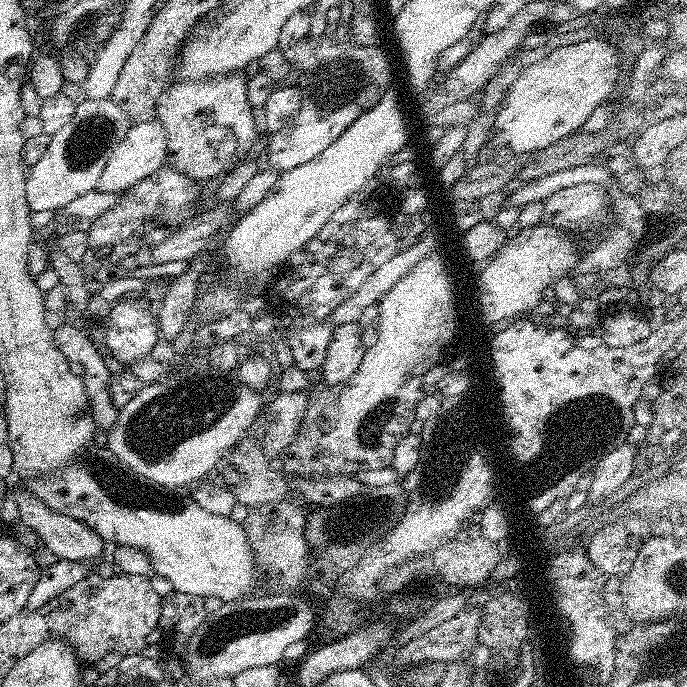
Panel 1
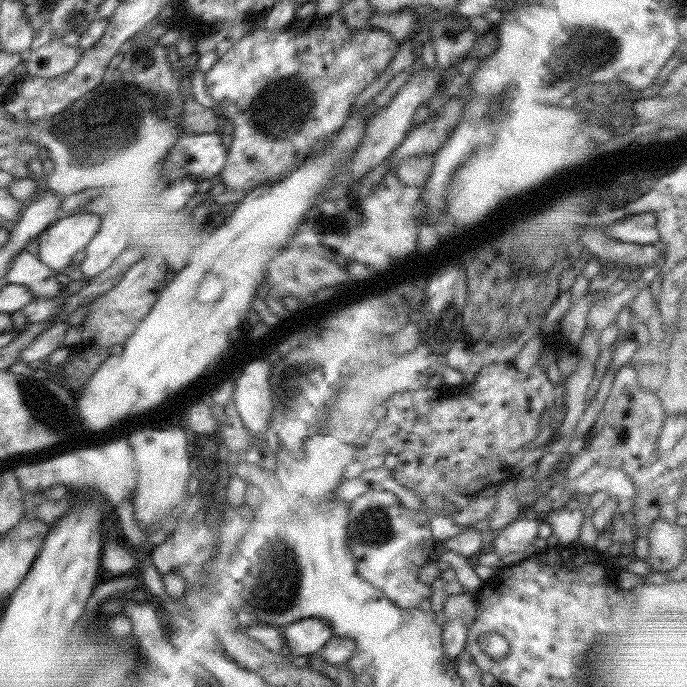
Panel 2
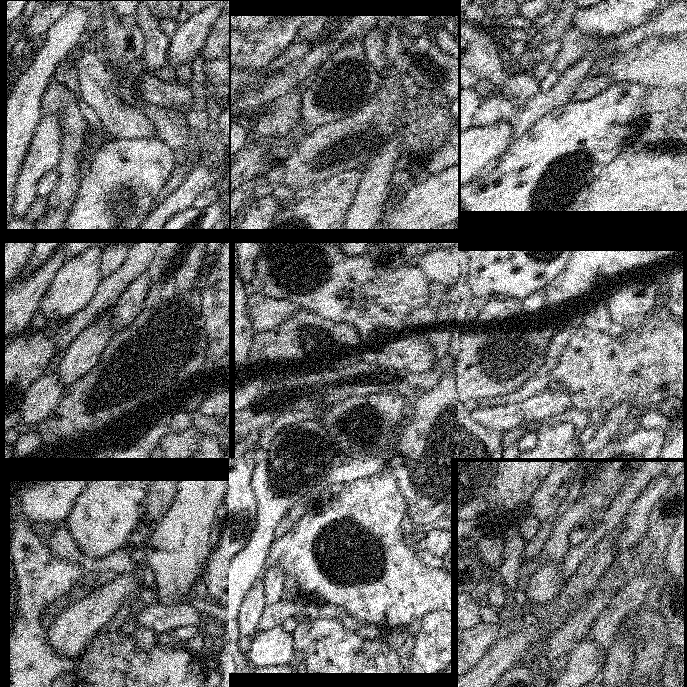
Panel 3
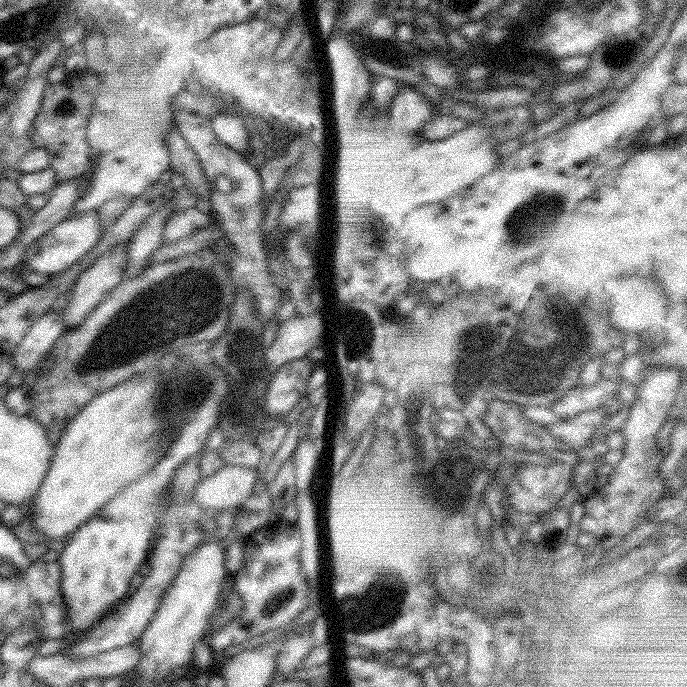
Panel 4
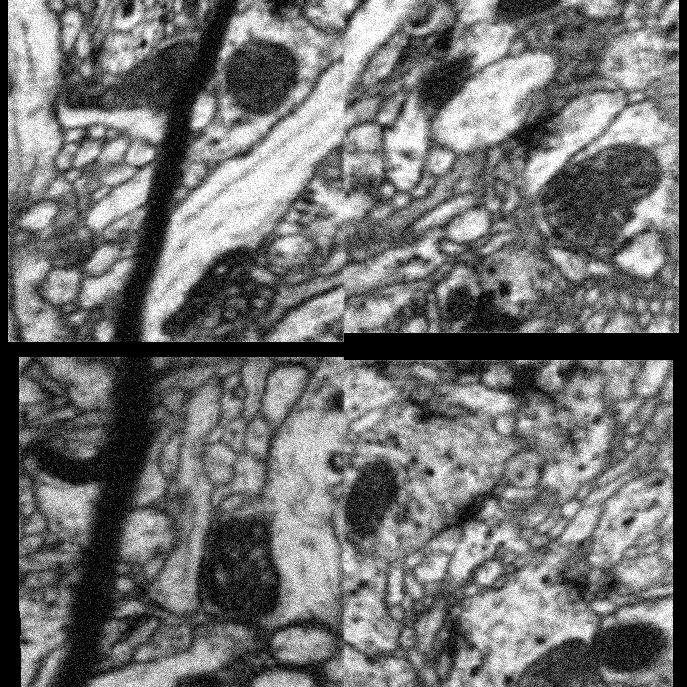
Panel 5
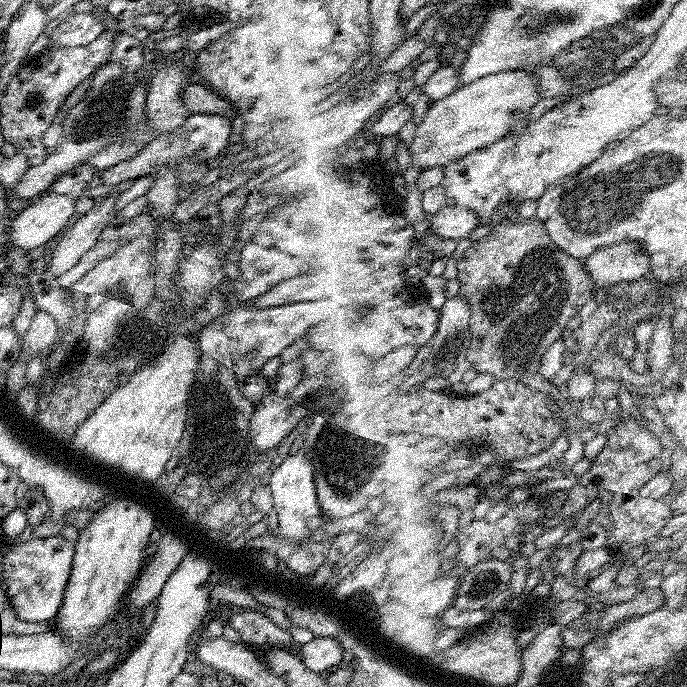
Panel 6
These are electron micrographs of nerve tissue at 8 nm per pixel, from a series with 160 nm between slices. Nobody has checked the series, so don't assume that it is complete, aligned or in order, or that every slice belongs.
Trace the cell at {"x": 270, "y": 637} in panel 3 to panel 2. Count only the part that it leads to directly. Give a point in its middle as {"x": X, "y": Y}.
{"x": 306, "y": 637}

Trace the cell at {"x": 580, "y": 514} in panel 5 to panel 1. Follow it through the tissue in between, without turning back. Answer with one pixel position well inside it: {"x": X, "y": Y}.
{"x": 611, "y": 474}

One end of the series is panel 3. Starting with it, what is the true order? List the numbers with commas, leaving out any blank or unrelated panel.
3, 4, 6, 2, 5, 1

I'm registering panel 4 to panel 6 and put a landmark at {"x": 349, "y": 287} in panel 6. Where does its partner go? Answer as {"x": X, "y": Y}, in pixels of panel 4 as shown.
{"x": 355, "y": 310}

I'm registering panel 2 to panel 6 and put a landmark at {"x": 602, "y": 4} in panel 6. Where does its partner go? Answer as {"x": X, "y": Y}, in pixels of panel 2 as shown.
{"x": 620, "y": 55}

